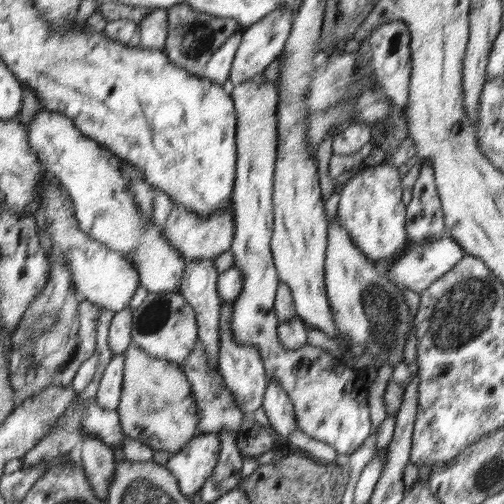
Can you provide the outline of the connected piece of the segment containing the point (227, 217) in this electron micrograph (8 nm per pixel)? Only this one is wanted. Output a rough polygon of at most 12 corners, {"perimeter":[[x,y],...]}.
{"perimeter":[[177,205],[161,226],[190,260],[230,251],[234,210],[201,215]]}

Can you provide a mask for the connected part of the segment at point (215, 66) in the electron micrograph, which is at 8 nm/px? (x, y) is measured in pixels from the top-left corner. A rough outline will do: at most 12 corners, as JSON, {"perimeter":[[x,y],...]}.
{"perimeter":[[238,26],[203,68],[204,77],[226,86],[243,31]]}

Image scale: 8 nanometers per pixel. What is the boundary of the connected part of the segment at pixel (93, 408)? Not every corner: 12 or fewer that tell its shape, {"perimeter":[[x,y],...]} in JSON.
{"perimeter":[[90,401],[81,430],[95,434],[111,448],[124,446],[117,410]]}

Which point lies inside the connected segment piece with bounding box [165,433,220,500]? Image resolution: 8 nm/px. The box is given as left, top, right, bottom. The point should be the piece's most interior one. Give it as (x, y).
(193, 464)

